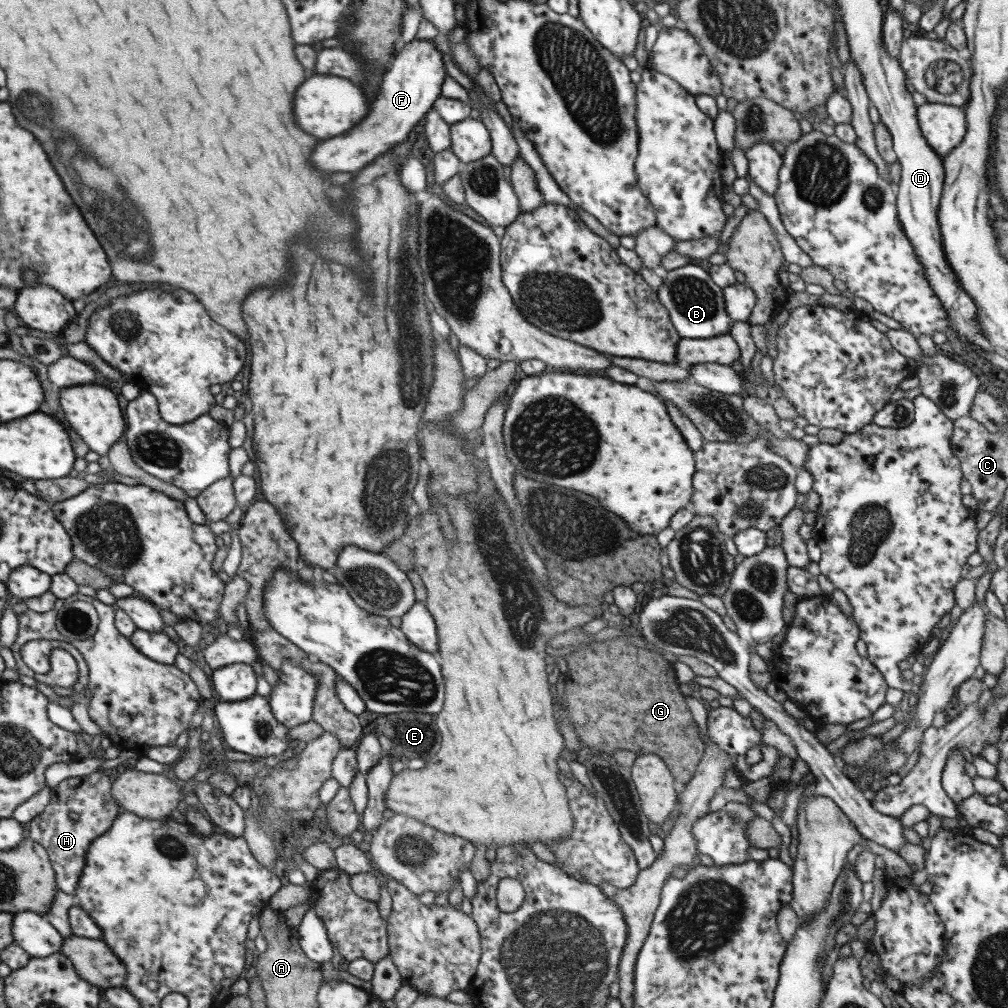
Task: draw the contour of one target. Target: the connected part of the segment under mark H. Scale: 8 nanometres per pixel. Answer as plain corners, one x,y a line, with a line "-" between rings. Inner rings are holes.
99,771
87,775
65,778
50,787
46,808
27,824
27,836
40,844
48,855
54,872
55,884
64,893
73,895
85,864
87,847
92,840
103,834
111,821
122,811
110,795
111,779
-
69,812
77,814
77,821
69,819

